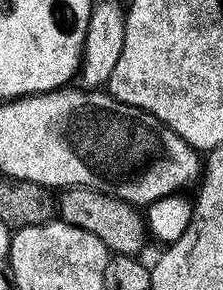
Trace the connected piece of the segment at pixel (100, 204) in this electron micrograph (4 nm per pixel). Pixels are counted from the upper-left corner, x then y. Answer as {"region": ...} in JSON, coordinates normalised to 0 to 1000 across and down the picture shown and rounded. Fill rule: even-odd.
{"region":[[[372,638],[274,655],[251,693],[251,734],[291,772],[341,783],[372,803],[422,803],[430,824],[448,824],[448,838],[466,838],[511,879],[632,876],[637,841],[664,828],[641,738],[502,666],[453,666],[439,652],[399,652]]]}

